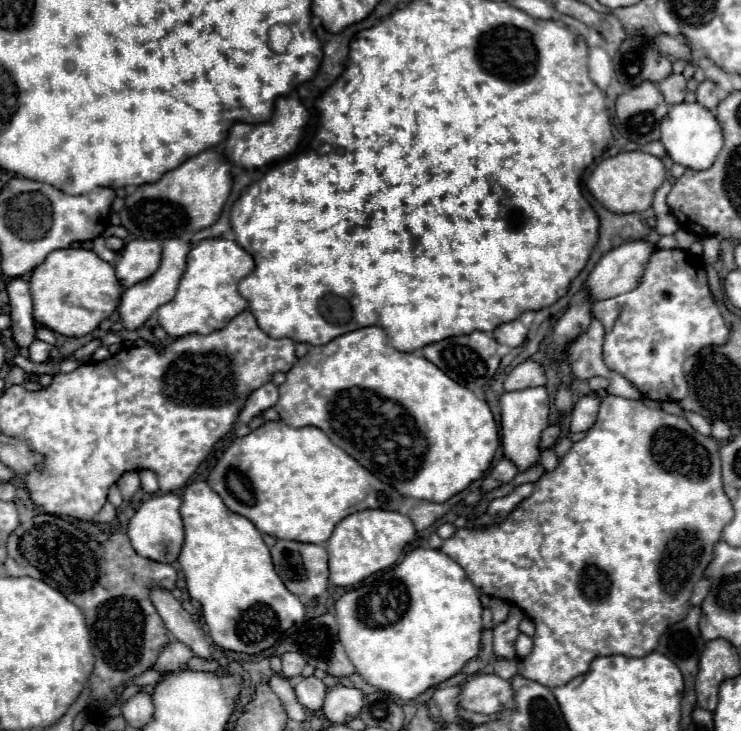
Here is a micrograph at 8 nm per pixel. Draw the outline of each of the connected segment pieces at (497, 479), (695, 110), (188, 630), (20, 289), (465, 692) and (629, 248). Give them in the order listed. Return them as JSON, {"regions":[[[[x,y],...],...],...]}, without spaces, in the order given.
{"regions":[[[[502,458],[502,460],[500,460],[500,462],[498,462],[498,464],[496,464],[488,474],[486,474],[486,478],[482,480],[482,486],[480,486],[482,494],[492,492],[492,490],[500,488],[502,484],[508,484],[516,474],[518,474],[516,466],[514,466],[510,460]]],[[[682,102],[682,104],[670,106],[668,114],[662,120],[660,130],[662,130],[662,144],[668,152],[668,156],[672,158],[672,162],[682,164],[692,170],[710,168],[722,148],[722,130],[720,130],[720,124],[718,124],[714,112],[706,110],[698,102],[694,102],[694,104]]],[[[160,586],[150,588],[150,600],[152,600],[154,608],[158,610],[160,618],[164,620],[166,628],[170,630],[170,634],[176,640],[190,646],[196,656],[212,658],[212,654],[210,654],[212,644],[208,640],[208,636],[202,634],[202,630],[194,624],[190,612],[184,610],[182,602],[178,598],[174,598],[170,590],[160,588]]],[[[14,278],[8,284],[8,294],[10,294],[10,318],[12,318],[12,340],[18,348],[28,348],[36,340],[36,322],[34,322],[34,308],[32,308],[32,296],[28,292],[28,284],[22,278]]],[[[478,672],[460,684],[458,708],[480,714],[496,714],[512,700],[512,694],[514,692],[508,680],[502,680],[496,674]]],[[[628,240],[604,254],[586,280],[592,300],[612,298],[636,288],[654,252],[656,246],[648,240]]]]}

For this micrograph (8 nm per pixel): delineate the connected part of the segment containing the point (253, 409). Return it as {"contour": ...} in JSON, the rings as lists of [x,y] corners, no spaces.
{"contour":[[[272,382],[260,386],[256,392],[252,392],[248,396],[248,402],[246,402],[244,410],[240,412],[240,422],[248,424],[254,416],[258,416],[258,414],[266,412],[268,408],[272,408],[276,404],[276,400],[278,400],[278,388]]]}

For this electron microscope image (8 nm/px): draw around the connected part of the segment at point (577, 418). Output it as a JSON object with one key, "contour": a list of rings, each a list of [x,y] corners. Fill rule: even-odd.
{"contour":[[[592,392],[592,394],[586,394],[586,396],[582,396],[578,402],[576,402],[576,406],[574,406],[574,410],[572,410],[572,424],[570,424],[570,432],[586,432],[592,424],[594,424],[594,420],[596,420],[596,412],[598,412],[598,408],[600,408],[600,396],[596,394],[596,392]]]}

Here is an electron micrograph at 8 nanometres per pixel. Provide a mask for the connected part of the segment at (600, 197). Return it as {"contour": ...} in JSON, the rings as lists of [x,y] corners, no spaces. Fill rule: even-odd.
{"contour":[[[620,152],[612,158],[602,160],[590,178],[586,180],[588,192],[610,212],[614,214],[630,214],[644,212],[652,206],[654,192],[662,186],[666,178],[666,170],[660,158],[646,152]]]}

